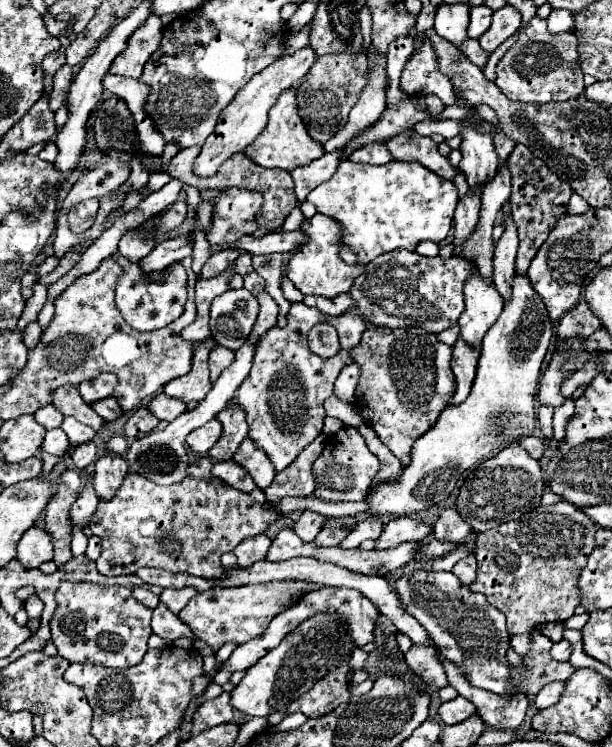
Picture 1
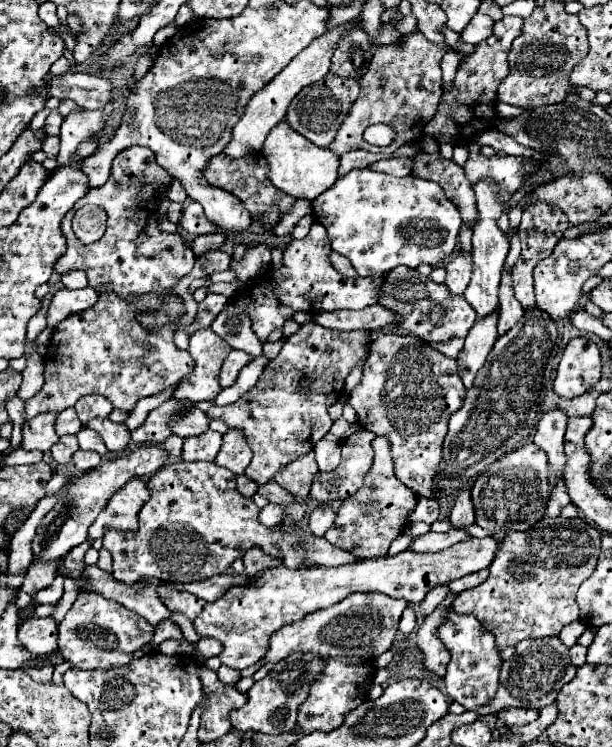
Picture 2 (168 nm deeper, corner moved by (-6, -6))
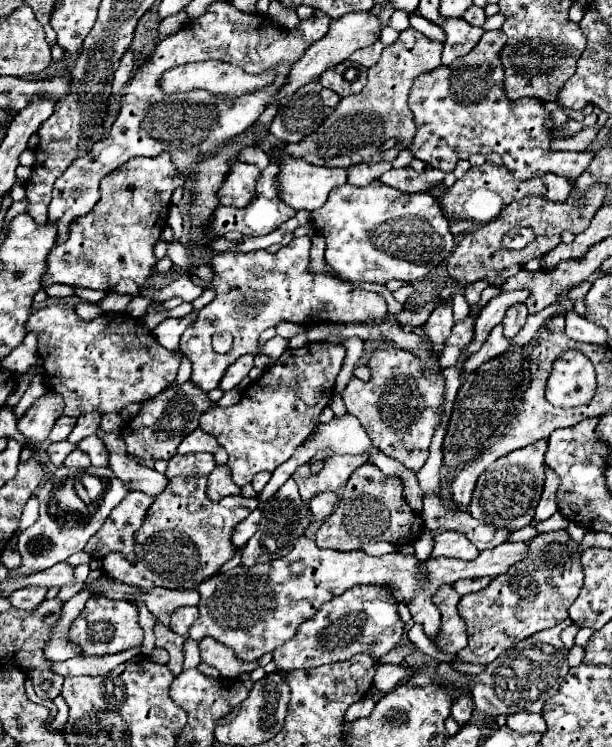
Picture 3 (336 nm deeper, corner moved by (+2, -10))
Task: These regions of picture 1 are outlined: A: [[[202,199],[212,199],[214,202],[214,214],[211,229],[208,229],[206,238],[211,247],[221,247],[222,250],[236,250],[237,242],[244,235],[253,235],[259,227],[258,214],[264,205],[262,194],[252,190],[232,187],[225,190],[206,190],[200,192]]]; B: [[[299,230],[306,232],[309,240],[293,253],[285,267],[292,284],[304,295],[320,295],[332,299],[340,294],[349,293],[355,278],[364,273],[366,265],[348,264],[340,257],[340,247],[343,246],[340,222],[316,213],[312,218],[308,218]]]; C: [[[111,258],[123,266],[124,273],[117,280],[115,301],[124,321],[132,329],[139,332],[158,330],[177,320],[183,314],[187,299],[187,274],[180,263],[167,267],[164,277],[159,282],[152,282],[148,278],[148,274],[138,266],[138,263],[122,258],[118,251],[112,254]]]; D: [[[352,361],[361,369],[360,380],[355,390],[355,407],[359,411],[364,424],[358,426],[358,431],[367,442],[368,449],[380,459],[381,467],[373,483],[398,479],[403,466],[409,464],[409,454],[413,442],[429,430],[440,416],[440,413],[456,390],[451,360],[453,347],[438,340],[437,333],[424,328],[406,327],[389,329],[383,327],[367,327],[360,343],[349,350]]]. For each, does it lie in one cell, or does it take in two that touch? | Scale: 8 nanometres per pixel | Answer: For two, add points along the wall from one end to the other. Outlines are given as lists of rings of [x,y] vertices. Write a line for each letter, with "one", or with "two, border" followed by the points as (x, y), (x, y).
A: one
B: one
C: one
D: two, border (365, 423), (373, 429), (376, 436), (398, 458), (402, 466)

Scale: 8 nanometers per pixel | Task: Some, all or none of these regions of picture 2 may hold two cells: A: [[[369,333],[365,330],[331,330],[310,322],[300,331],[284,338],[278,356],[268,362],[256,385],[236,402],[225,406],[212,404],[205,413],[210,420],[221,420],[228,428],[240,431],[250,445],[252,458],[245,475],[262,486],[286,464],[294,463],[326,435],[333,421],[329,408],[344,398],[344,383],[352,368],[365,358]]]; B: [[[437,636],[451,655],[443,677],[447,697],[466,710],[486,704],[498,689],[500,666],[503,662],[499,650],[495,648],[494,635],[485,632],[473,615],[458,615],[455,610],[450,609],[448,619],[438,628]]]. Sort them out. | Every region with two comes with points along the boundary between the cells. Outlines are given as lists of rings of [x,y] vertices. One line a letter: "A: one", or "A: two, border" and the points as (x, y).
A: one
B: one

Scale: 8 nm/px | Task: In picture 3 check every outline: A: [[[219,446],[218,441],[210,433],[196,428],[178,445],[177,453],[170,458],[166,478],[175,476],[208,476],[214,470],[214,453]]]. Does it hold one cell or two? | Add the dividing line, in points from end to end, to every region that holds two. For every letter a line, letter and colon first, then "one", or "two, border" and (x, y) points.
A: two, border (177, 453), (189, 454), (195, 451), (208, 451), (212, 455)

